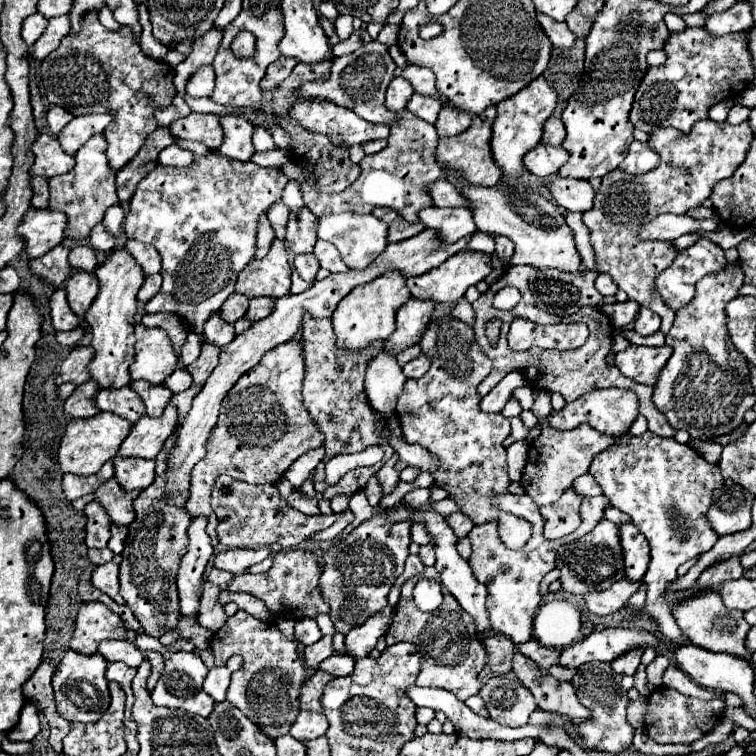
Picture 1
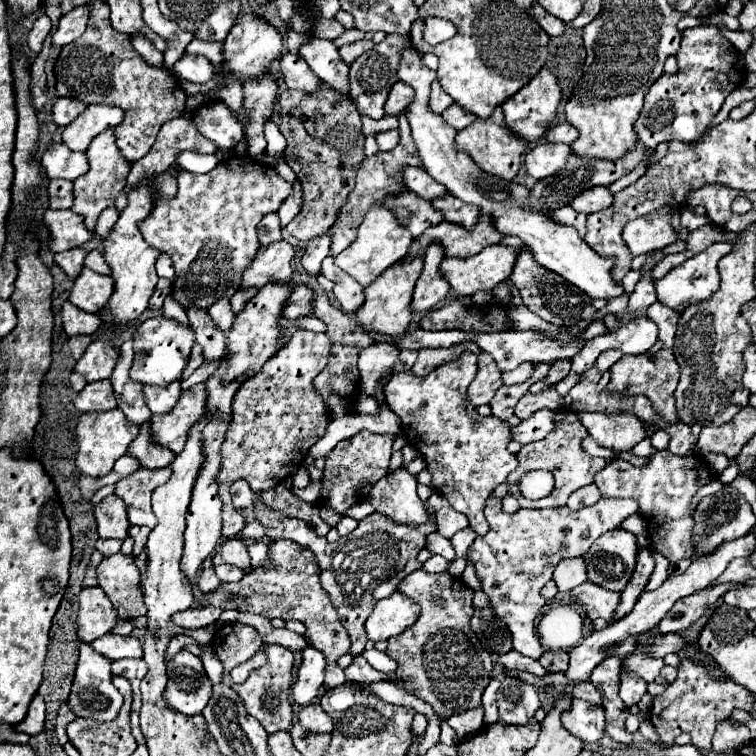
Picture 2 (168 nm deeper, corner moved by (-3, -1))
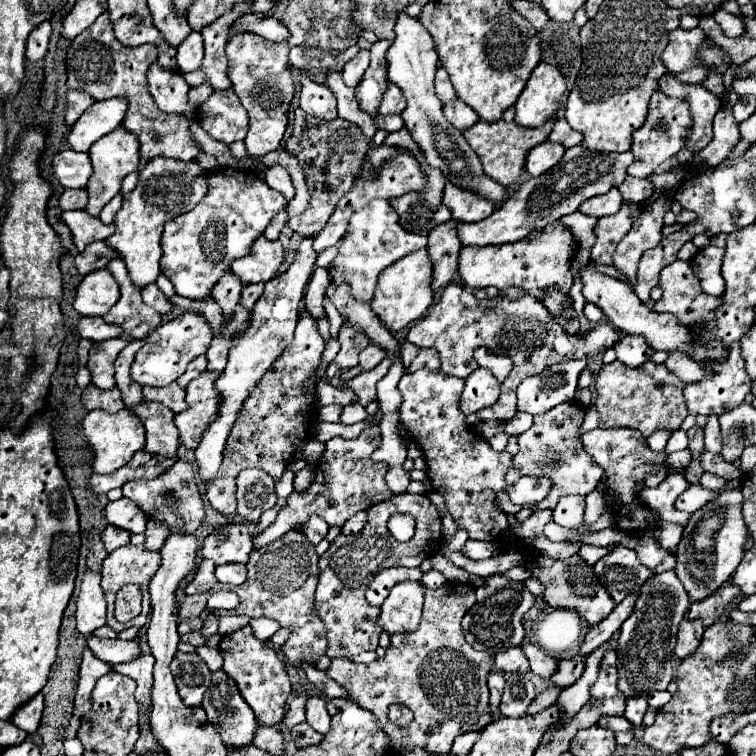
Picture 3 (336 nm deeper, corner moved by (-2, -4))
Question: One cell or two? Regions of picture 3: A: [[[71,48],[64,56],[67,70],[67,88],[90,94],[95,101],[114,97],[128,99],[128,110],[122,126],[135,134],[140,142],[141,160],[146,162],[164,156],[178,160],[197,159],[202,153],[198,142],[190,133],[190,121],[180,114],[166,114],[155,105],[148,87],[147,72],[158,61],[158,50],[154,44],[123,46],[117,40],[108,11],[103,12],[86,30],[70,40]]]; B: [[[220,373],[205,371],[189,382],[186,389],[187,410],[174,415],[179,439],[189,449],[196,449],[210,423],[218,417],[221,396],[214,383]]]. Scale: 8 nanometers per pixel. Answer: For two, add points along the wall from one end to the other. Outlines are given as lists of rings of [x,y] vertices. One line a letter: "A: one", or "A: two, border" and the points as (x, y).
A: one
B: one

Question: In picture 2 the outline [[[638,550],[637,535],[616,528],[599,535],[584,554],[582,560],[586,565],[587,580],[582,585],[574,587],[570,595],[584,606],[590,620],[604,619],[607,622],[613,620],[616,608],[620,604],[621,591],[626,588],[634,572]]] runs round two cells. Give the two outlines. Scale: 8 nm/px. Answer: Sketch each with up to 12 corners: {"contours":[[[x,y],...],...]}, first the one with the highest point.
{"contours":[[[606,531],[584,554],[587,581],[623,591],[637,535]],[[587,580],[570,595],[590,620],[613,620],[621,592]]]}

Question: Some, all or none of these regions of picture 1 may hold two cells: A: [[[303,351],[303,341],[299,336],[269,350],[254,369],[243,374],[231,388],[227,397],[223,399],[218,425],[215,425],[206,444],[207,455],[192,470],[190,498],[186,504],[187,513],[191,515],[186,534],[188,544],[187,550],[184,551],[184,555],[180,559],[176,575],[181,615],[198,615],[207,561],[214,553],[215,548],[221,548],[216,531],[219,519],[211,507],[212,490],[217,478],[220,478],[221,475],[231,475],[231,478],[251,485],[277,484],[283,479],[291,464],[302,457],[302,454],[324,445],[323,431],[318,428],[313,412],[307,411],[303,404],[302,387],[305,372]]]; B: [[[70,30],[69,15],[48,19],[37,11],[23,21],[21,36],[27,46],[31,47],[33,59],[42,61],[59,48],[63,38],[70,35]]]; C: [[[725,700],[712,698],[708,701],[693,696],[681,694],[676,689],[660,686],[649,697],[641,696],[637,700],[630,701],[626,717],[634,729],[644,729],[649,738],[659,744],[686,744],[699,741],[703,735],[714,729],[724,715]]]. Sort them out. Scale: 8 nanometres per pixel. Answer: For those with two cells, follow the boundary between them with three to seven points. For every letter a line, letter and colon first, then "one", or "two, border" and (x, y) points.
A: two, border (191, 515), (202, 514), (207, 519), (206, 532), (215, 547)
B: two, border (48, 19), (45, 29), (32, 47)
C: two, border (648, 697), (643, 716), (643, 727)

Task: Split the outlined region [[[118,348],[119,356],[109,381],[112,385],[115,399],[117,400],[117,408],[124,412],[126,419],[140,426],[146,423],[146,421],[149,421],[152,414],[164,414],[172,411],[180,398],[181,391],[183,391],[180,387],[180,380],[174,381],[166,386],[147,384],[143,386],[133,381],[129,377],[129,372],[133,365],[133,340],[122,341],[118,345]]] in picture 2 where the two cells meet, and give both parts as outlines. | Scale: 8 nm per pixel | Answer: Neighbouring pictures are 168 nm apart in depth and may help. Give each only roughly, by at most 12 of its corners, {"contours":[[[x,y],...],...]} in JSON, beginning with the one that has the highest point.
{"contours":[[[133,340],[122,341],[109,381],[131,423],[152,417],[143,385],[130,379]],[[180,380],[166,386],[144,385],[152,414],[169,413],[180,398]]]}

